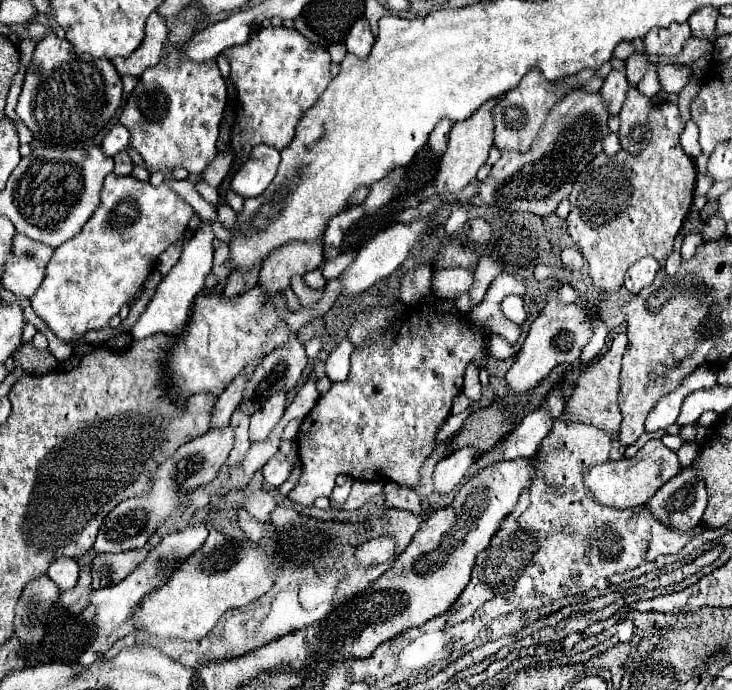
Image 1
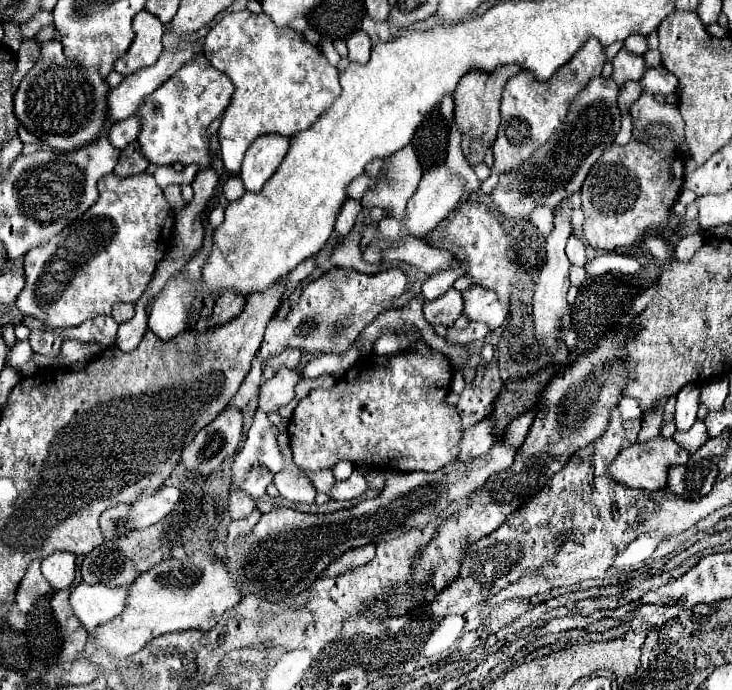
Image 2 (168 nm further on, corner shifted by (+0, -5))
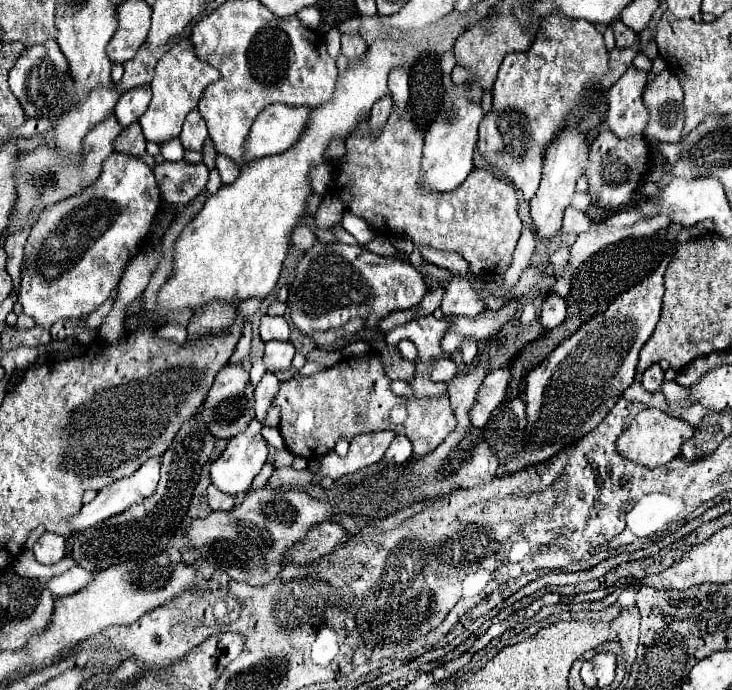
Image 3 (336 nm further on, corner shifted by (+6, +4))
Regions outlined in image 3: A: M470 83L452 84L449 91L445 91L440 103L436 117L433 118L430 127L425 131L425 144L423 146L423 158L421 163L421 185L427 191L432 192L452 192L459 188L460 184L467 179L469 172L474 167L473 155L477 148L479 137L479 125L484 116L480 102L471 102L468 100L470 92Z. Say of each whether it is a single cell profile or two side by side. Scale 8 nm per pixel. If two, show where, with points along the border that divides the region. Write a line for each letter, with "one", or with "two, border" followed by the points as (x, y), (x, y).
A: one

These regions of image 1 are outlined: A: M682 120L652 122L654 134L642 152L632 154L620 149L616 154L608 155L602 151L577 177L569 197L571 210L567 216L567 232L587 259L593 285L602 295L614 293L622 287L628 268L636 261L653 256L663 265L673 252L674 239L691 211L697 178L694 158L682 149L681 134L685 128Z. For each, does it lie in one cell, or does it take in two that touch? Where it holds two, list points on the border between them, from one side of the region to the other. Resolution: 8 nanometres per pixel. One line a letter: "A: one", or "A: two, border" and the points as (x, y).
A: one

